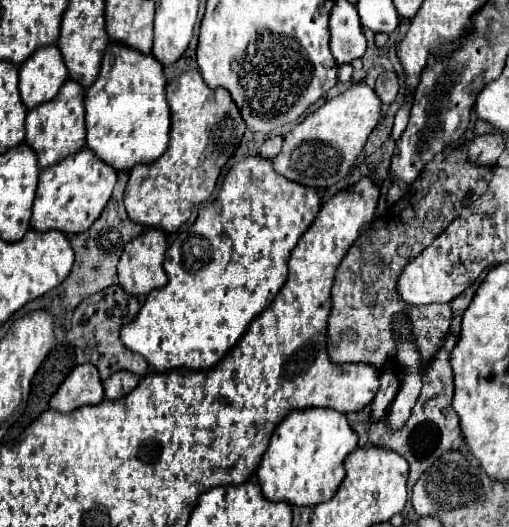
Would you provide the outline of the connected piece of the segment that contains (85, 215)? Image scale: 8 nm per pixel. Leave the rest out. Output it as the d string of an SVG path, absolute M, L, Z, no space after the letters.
M88 147L82 151L68 155L40 171L40 183L34 199L32 211L32 229L50 231L58 229L62 233L82 233L86 231L94 219L102 213L108 199L112 197L112 189L116 185L116 169L94 155Z

